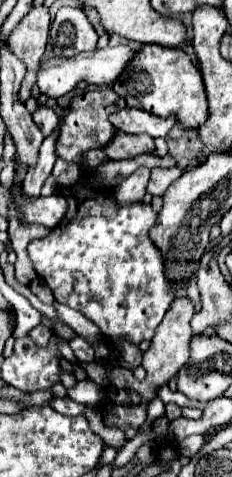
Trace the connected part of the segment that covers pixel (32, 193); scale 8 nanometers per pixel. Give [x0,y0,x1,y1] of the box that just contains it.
[22,130,58,200]

